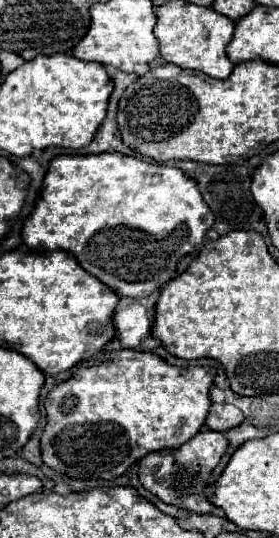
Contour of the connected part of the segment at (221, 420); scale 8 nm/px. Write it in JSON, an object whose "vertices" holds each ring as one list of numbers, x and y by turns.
{"vertices":[[213,403,205,419,205,427,211,431,229,431,239,423,243,423,243,413,235,405,227,403]]}

